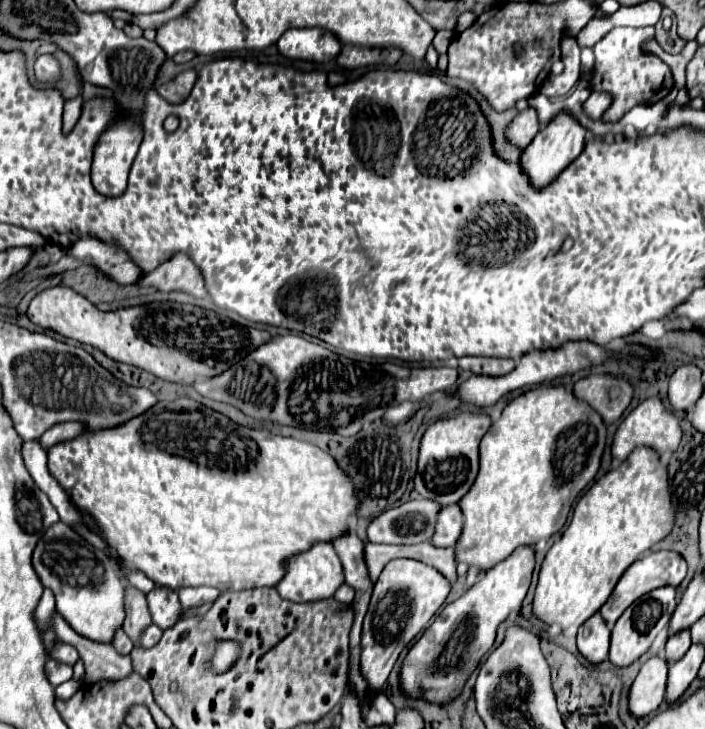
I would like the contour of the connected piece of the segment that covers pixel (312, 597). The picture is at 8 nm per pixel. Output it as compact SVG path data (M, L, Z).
M314 545L314 549L300 553L290 561L286 577L278 583L278 593L292 603L314 603L334 597L338 587L344 583L344 569L332 545Z

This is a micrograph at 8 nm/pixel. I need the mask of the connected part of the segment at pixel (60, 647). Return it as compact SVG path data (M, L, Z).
M58 641L58 645L54 645L52 659L60 661L60 663L66 663L66 665L74 665L80 657L78 657L78 651L72 645L66 645L66 643Z

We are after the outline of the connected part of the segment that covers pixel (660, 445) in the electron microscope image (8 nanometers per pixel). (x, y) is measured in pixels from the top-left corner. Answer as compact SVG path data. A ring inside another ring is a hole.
M650 397L646 401L642 401L618 427L616 435L614 435L614 443L612 443L612 455L618 459L626 459L636 447L646 445L652 447L660 453L660 457L666 457L670 453L676 451L676 447L680 445L682 439L682 427L676 419L676 415L672 411L668 411L664 407L664 403L658 397Z

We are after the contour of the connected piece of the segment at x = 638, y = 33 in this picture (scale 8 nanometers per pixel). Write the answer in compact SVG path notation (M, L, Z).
M616 27L598 45L594 45L596 65L592 73L592 89L598 89L598 73L602 75L602 89L614 95L610 109L604 113L604 121L618 121L626 111L638 103L652 103L666 97L672 89L672 77L668 65L650 53L640 51L642 39L654 35L654 27Z

